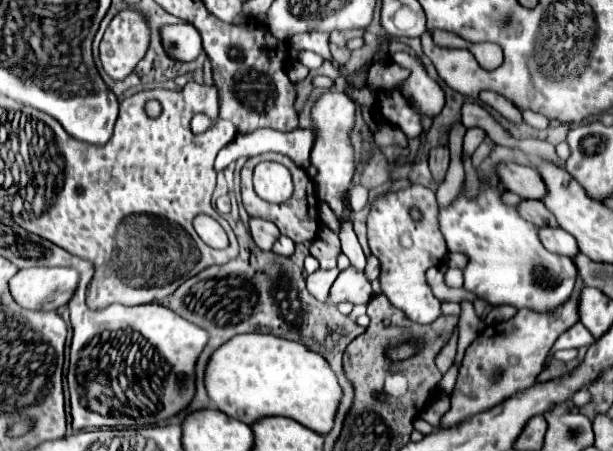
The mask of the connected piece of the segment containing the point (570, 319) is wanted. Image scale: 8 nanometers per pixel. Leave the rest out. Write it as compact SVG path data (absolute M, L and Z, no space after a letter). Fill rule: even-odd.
M572 294L570 300L566 300L562 306L554 310L538 312L538 310L522 308L512 320L486 326L482 330L482 336L478 334L478 338L465 351L454 392L450 394L452 406L442 416L440 428L452 428L484 410L490 410L492 406L498 406L512 394L532 388L532 384L536 384L536 378L544 368L544 360L550 348L554 346L556 338L578 322L580 318L578 305L579 295ZM498 368L502 368L504 374L498 382L494 382L492 374Z

